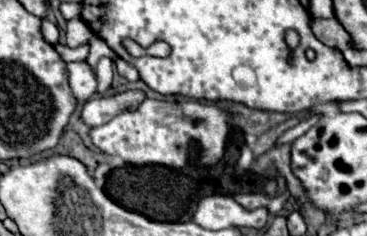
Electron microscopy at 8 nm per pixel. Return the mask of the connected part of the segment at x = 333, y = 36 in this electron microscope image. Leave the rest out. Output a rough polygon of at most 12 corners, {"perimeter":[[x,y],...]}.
{"perimeter":[[310,16],[310,28],[322,44],[350,48],[350,36],[336,18]]}

